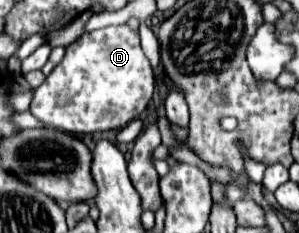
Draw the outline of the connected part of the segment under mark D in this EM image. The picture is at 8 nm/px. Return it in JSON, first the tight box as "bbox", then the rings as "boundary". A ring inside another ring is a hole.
{"bbox":[30,24,154,134],"boundary":[[[126,24],[106,26],[84,34],[80,42],[66,48],[64,60],[34,92],[30,112],[38,120],[70,134],[124,128],[148,108],[154,86],[154,70],[140,48],[138,34]]]}

